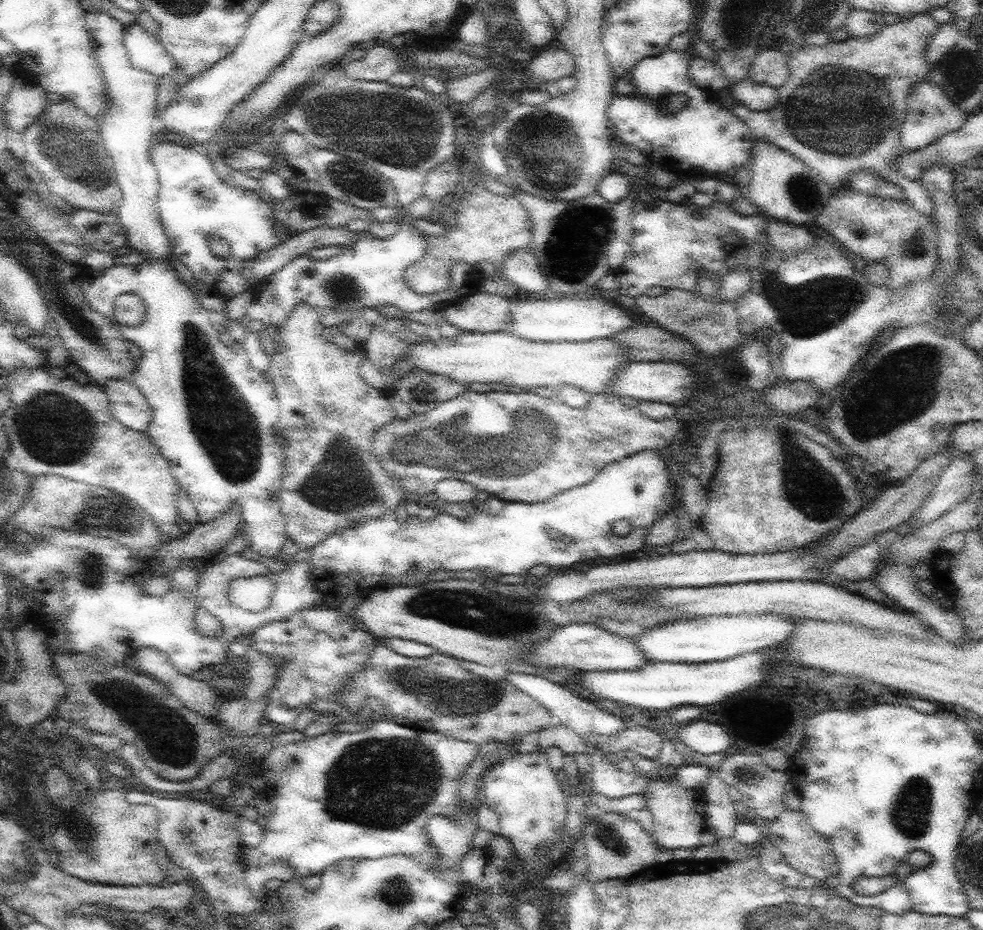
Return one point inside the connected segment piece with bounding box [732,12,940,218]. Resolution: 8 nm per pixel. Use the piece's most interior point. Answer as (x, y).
(842, 109)

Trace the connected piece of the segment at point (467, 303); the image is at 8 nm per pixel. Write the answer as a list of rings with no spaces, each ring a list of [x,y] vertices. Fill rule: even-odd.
[[[479,291],[449,306],[443,317],[463,331],[498,332],[513,321],[511,305],[504,296]]]

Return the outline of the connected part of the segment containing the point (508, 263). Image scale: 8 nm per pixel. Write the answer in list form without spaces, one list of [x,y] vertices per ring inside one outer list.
[[[530,247],[508,255],[500,272],[502,279],[514,283],[520,290],[548,292],[548,279],[542,274],[538,259]]]

